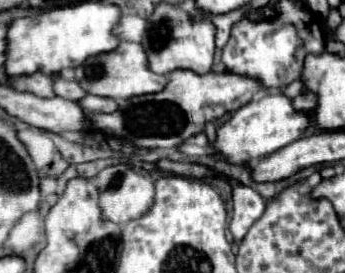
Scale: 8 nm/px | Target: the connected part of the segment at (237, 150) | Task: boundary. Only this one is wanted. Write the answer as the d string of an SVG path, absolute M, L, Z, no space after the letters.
M268 93L262 99L254 99L240 107L230 121L226 121L216 135L212 147L230 163L250 163L256 157L270 155L280 147L296 141L310 127L310 113L296 111L292 101L282 93Z

